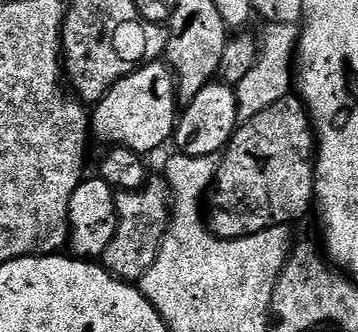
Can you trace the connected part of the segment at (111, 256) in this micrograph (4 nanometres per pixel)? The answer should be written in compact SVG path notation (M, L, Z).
M151 177L140 190L118 190L115 193L116 236L112 236L112 244L102 254L100 264L115 278L131 284L152 268L158 255L162 238L172 213L172 195L161 177Z

